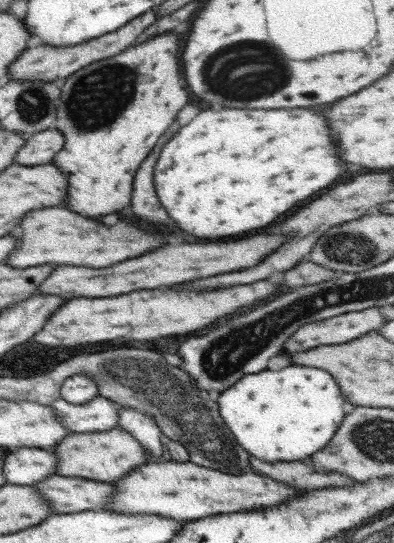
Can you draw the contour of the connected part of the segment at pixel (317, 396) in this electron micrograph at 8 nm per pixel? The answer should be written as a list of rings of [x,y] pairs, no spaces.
[[[287,366],[283,370],[263,370],[257,374],[243,376],[237,384],[227,388],[219,396],[219,414],[233,432],[235,440],[263,462],[295,462],[308,461],[315,452],[323,450],[335,435],[339,423],[343,422],[343,392],[339,390],[335,378],[317,368],[303,368],[303,366]]]

